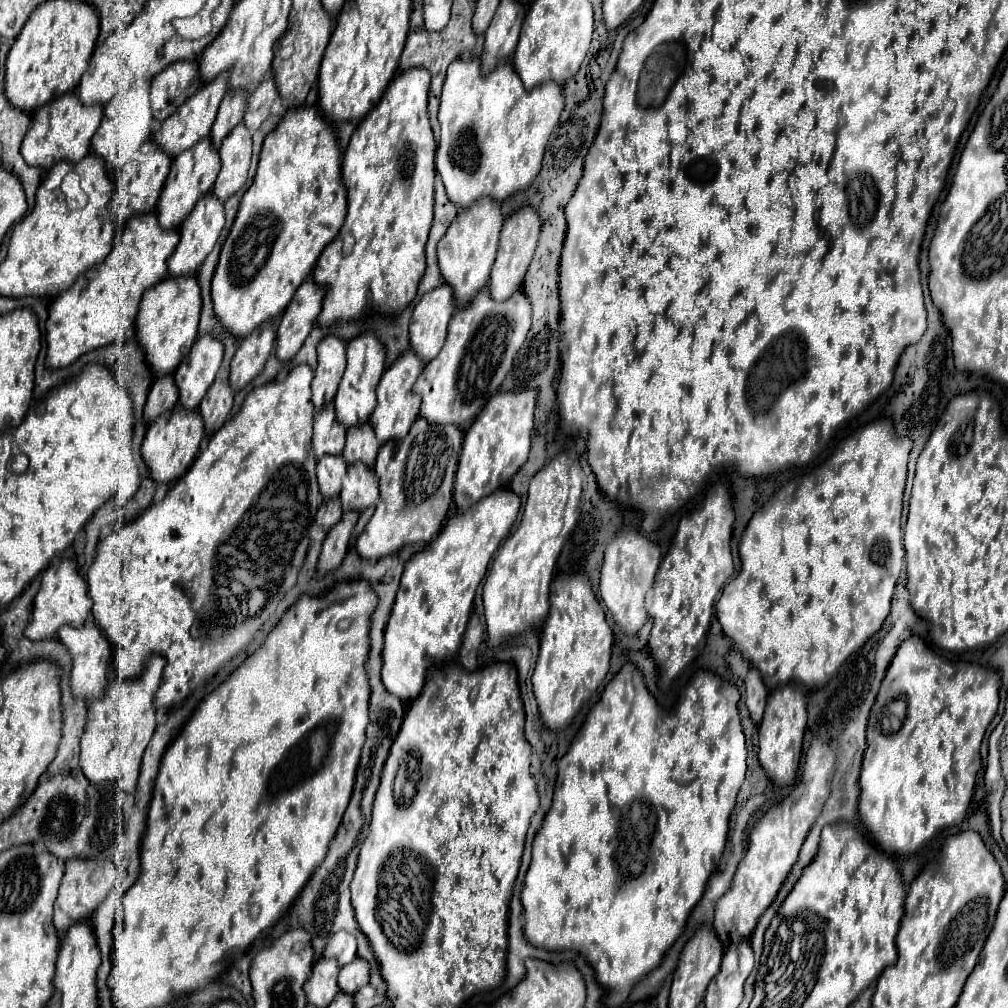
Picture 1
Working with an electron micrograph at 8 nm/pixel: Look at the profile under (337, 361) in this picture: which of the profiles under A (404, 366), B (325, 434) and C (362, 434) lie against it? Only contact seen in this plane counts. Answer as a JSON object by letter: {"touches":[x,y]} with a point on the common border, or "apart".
{"A":"apart","B":{"touches":[323,407]},"C":"apart"}

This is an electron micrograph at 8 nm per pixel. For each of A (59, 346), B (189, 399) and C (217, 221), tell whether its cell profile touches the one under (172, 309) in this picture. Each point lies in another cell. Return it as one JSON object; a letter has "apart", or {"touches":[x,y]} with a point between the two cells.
{"A":{"touches":[139,303]},"B":{"touches":[185,355]},"C":{"touches":[181,275]}}

